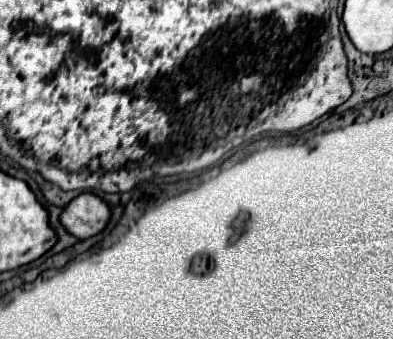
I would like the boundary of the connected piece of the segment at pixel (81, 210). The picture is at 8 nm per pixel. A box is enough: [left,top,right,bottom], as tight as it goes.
[60,193,110,239]

